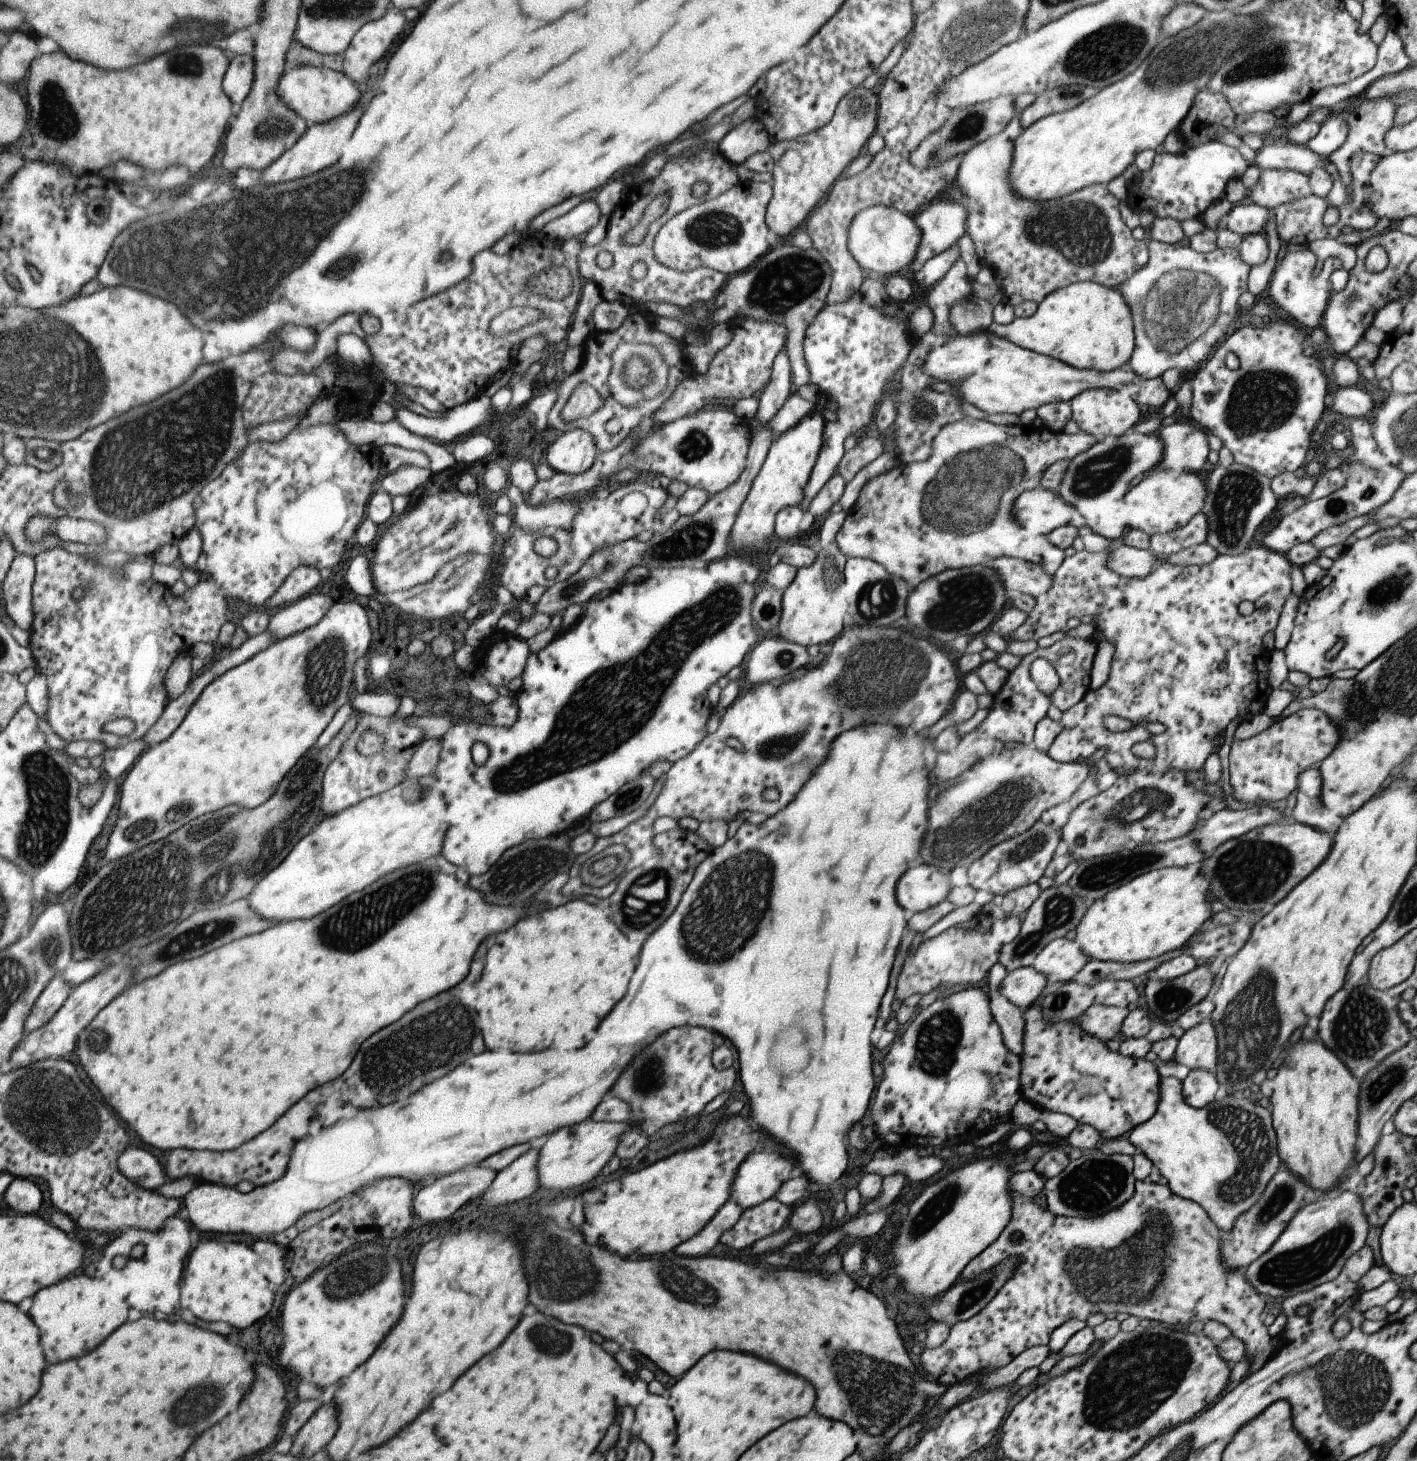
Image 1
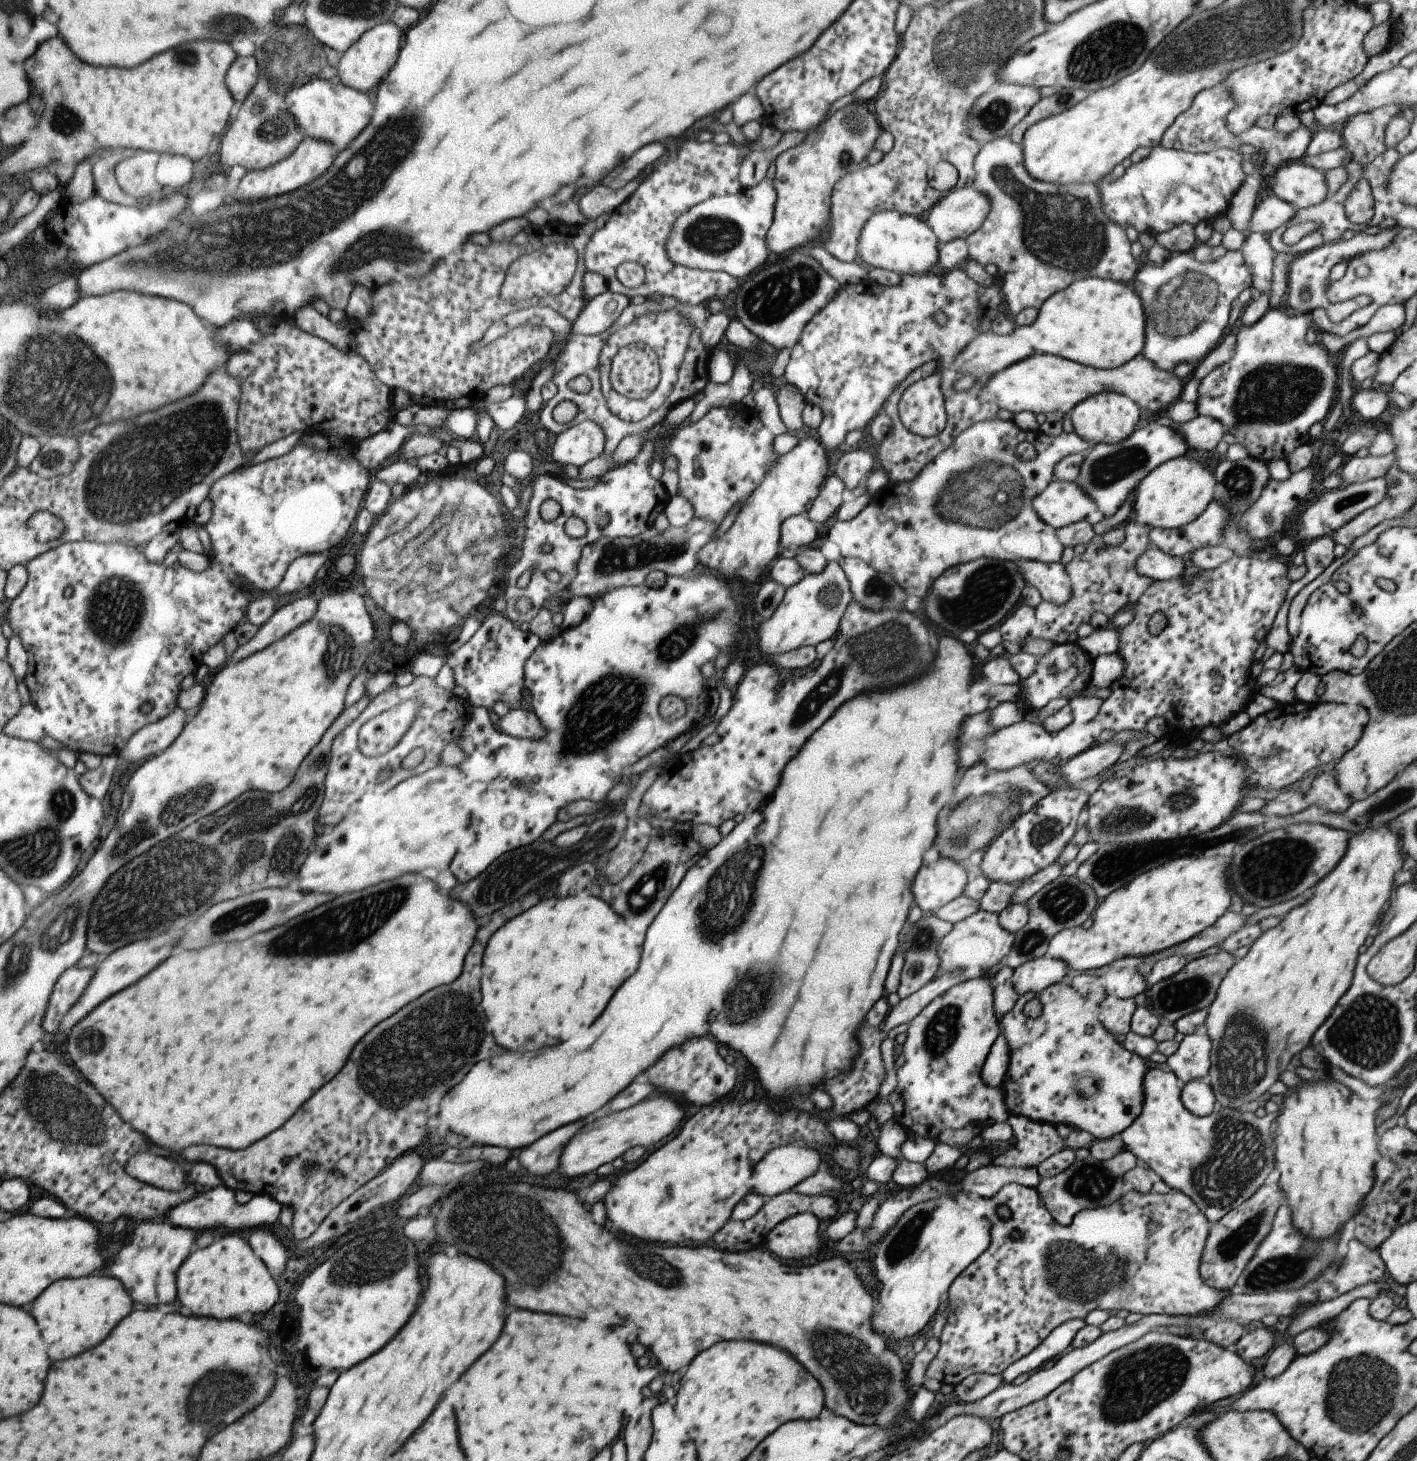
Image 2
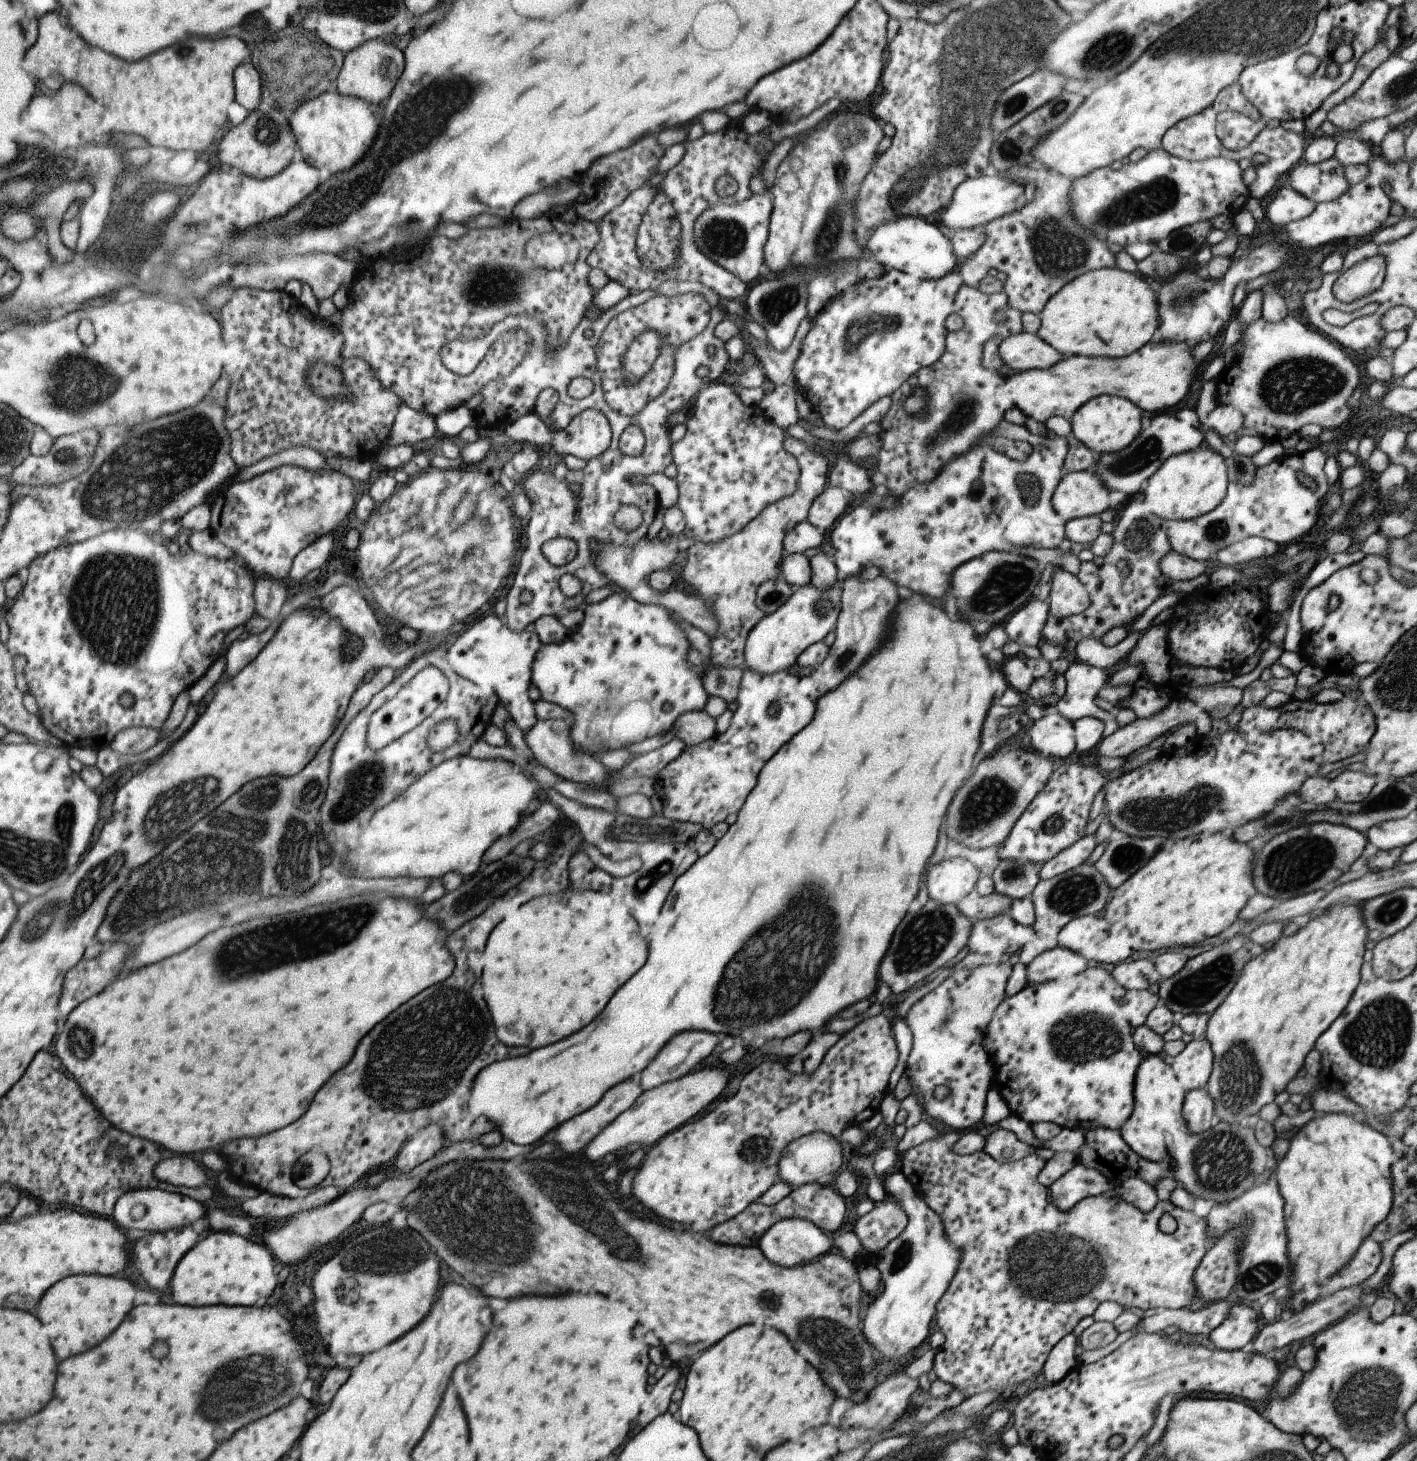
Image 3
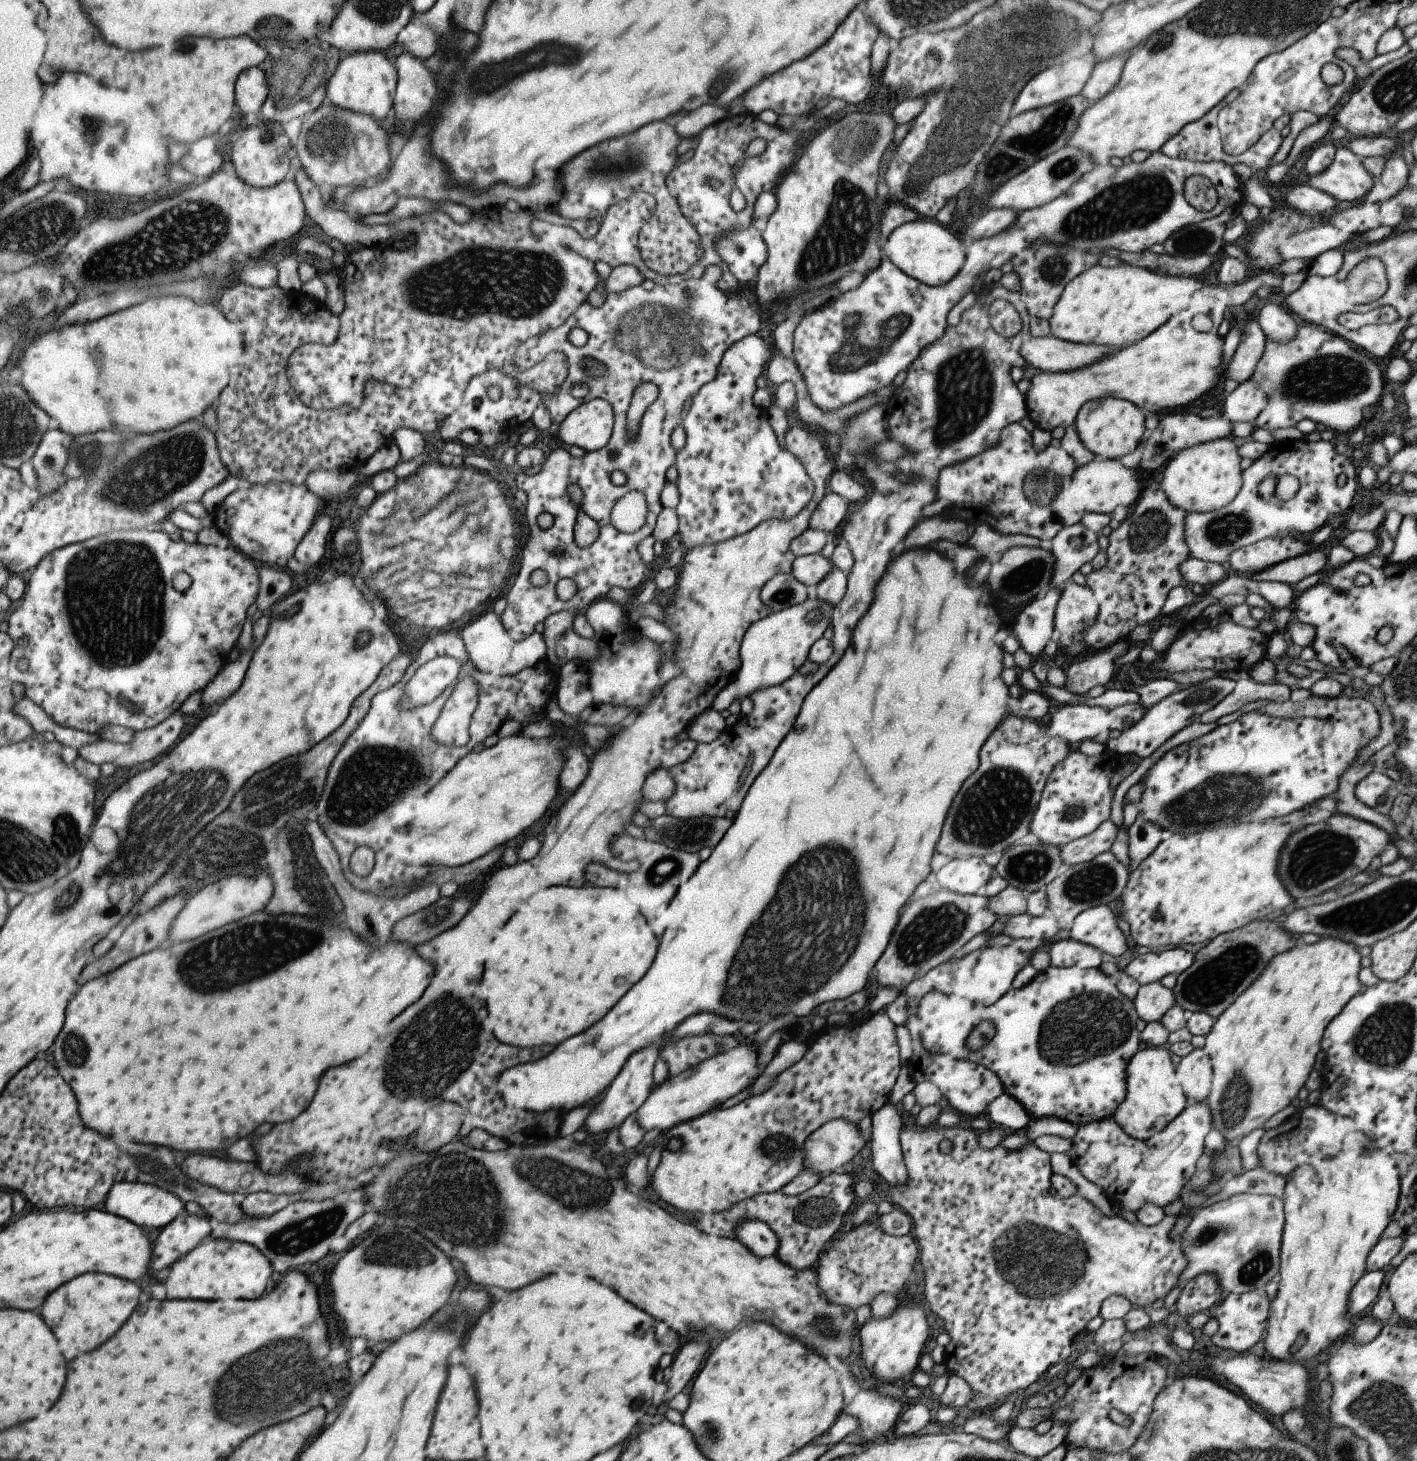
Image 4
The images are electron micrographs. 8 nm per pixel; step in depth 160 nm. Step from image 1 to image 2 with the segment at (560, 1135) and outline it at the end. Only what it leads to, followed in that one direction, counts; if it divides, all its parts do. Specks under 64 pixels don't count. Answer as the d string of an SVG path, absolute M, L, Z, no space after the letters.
M659 1094L659 1096L645 1098L635 1106L614 1113L607 1112L599 1115L595 1120L585 1122L563 1147L557 1171L565 1177L583 1176L583 1174L595 1172L605 1163L611 1163L631 1147L647 1148L647 1146L663 1140L665 1136L669 1136L669 1132L675 1130L675 1126L683 1118L683 1111L679 1106L683 1106L679 1100L675 1100L675 1098L671 1100L663 1094Z

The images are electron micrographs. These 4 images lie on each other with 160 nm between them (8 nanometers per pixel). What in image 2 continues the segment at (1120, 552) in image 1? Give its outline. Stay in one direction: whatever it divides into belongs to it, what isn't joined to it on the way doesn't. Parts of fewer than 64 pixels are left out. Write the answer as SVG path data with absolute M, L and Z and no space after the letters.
M1152 545L1135 559L1134 565L1138 575L1147 576L1153 581L1168 581L1181 577L1187 562L1161 552Z

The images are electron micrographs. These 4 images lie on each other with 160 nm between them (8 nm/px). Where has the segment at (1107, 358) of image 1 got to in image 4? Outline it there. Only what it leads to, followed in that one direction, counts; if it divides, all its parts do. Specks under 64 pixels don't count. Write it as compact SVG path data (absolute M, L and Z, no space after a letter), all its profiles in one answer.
M1123 262L1112 267L1095 264L1065 285L1048 320L1051 336L1072 343L1095 343L1122 349L1159 328L1175 310L1185 310L1197 290L1199 282L1189 276L1159 274Z

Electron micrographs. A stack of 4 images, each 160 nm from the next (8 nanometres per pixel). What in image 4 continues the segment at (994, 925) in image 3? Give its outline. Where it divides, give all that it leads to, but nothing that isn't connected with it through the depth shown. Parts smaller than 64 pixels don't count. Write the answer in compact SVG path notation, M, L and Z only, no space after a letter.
M1029 913L1010 916L1005 928L999 934L1009 935L1009 938L1052 939L1059 930L1056 920L1051 917L1034 917Z

